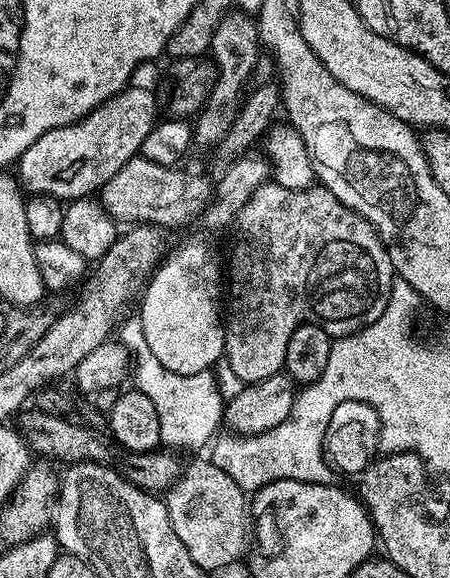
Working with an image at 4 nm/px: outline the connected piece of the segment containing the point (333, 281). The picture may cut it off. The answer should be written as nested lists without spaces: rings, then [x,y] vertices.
[[[268,180],[241,208],[241,212],[235,218],[233,231],[235,230],[235,243],[231,246],[231,299],[225,302],[225,329],[223,331],[223,349],[225,351],[225,363],[240,378],[240,383],[250,384],[260,382],[269,376],[280,373],[287,364],[287,349],[289,348],[289,336],[298,326],[308,322],[314,326],[320,326],[326,334],[342,336],[344,334],[355,334],[361,328],[373,324],[381,312],[385,312],[385,304],[389,304],[391,285],[397,277],[395,269],[387,255],[387,249],[379,239],[374,228],[367,223],[360,214],[353,212],[333,192],[329,192],[322,184],[311,186],[308,190],[290,190],[281,188],[278,182]]]

